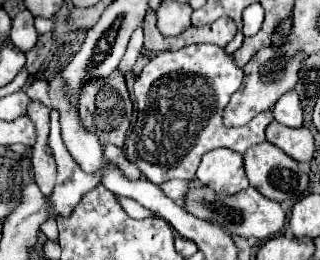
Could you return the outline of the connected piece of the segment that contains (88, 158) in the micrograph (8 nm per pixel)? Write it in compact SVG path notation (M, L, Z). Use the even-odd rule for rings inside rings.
M60 73L50 77L50 99L52 107L60 111L60 127L62 127L62 139L68 147L70 155L80 163L80 167L86 173L98 171L106 161L102 157L102 145L98 143L98 137L90 131L86 131L80 125L78 111L66 103L66 95L62 95L62 77Z

